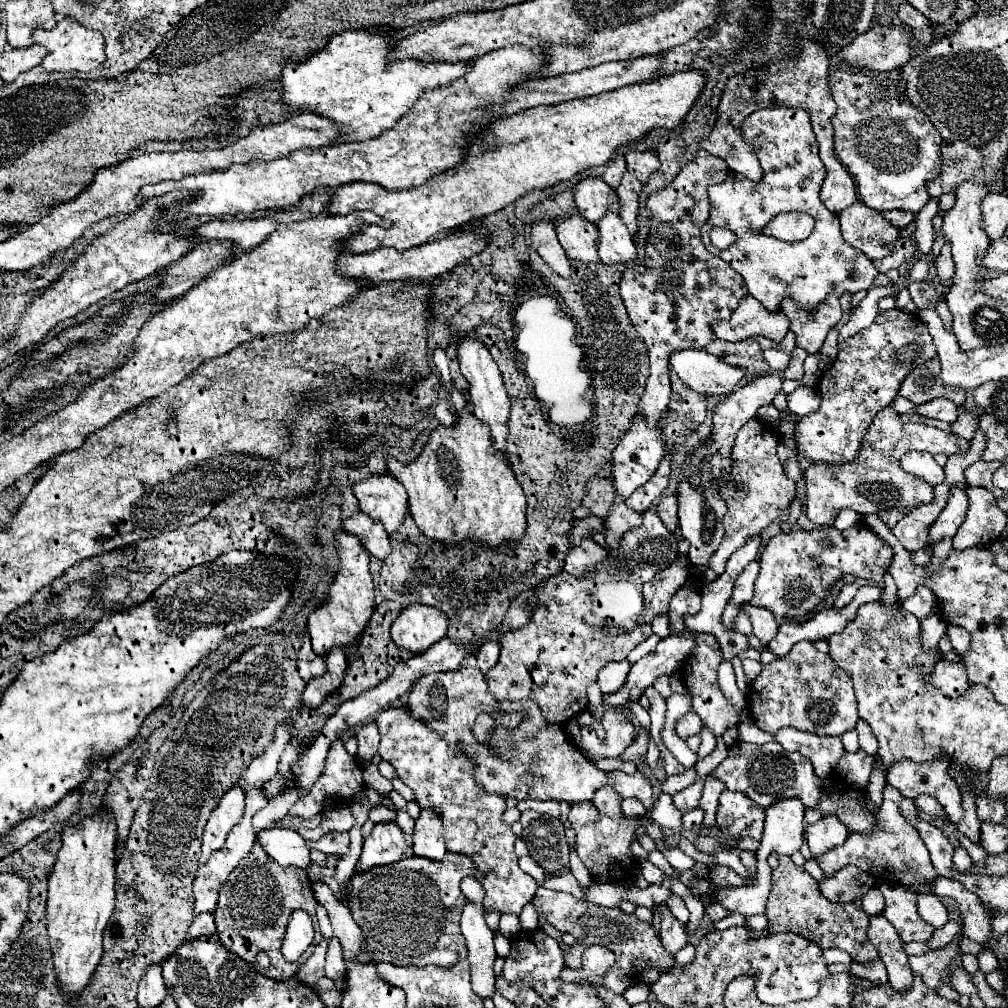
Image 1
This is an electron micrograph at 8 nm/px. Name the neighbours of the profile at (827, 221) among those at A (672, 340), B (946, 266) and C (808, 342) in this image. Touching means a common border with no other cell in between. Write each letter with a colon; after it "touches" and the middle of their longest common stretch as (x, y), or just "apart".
A: touches (703, 241)
B: apart
C: touches (803, 306)

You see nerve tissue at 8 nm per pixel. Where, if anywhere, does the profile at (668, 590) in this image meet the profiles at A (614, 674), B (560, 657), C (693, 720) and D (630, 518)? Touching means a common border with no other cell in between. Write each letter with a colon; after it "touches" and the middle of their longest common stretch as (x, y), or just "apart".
A: apart
B: touches (642, 592)
C: apart
D: apart

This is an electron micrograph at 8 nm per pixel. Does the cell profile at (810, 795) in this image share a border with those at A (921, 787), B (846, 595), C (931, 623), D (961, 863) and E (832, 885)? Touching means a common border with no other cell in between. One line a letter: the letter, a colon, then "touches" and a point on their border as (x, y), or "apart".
A: apart
B: apart
C: apart
D: apart
E: apart

